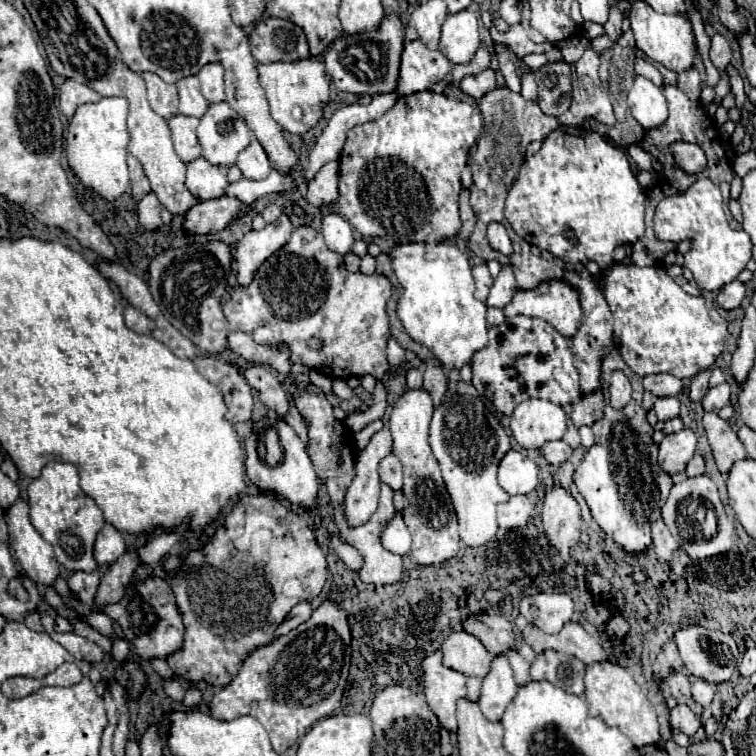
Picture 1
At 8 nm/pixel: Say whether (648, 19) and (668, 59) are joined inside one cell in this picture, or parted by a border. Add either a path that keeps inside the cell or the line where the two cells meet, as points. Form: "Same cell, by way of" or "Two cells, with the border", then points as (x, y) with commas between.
Same cell, by way of (668, 39)

